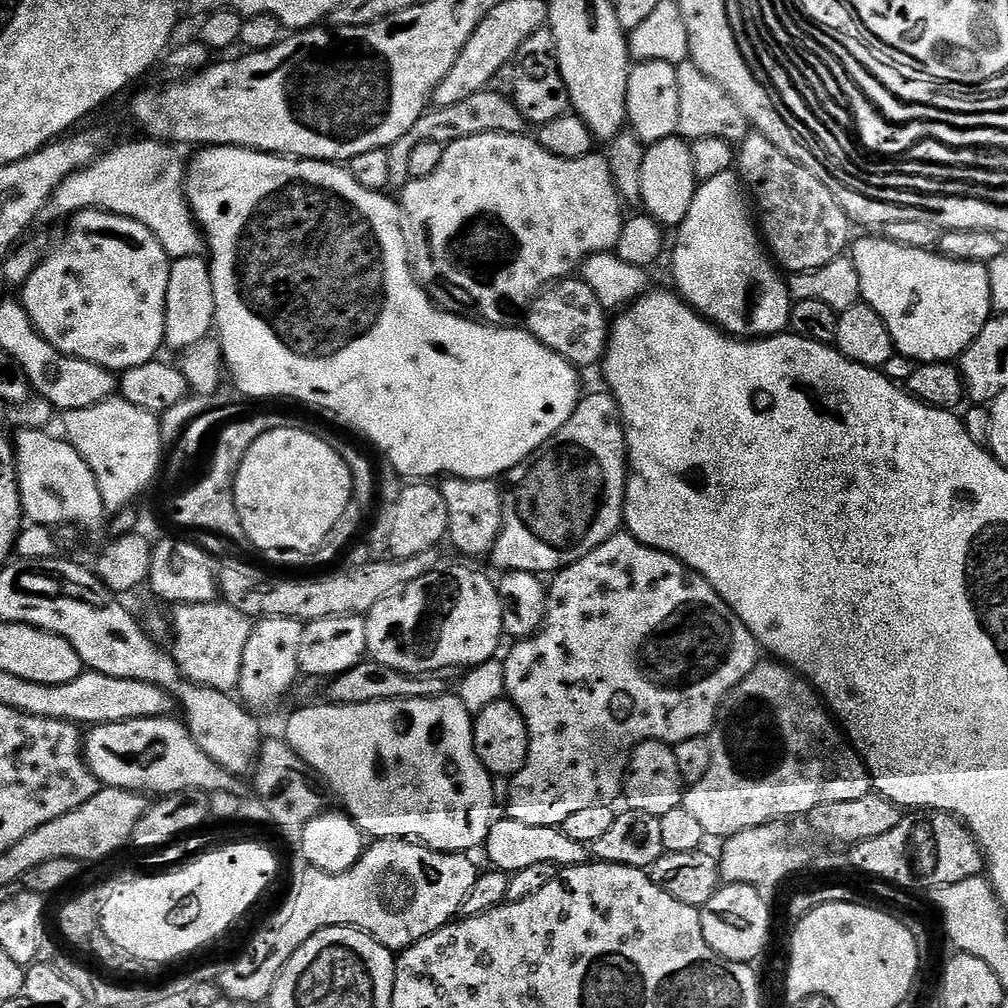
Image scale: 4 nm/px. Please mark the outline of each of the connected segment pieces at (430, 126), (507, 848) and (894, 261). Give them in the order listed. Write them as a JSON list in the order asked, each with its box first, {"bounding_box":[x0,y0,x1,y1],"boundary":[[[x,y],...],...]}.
[{"bounding_box":[386,90,526,186],"boundary":[[[485,90],[478,94],[470,94],[470,98],[466,98],[462,102],[454,102],[454,106],[433,107],[420,115],[418,122],[414,122],[414,126],[386,150],[389,159],[389,185],[396,186],[397,183],[399,185],[401,182],[411,179],[409,174],[410,157],[414,154],[414,150],[422,144],[443,142],[445,145],[449,145],[456,140],[487,132],[501,132],[511,136],[521,135],[525,131],[526,121],[520,108],[516,105],[515,99],[508,97],[507,100],[502,93],[492,91]]]},{"bounding_box":[482,818,590,874],"boundary":[[[507,818],[493,819],[488,837],[484,839],[482,852],[488,855],[488,860],[492,863],[489,865],[495,871],[509,874],[539,864],[555,864],[560,868],[573,868],[579,864],[587,864],[590,860],[589,845],[574,842],[574,838],[566,838],[563,827],[526,826],[526,822]]]},{"bounding_box":[850,234,994,365],"boundary":[[[864,234],[860,241],[853,243],[850,248],[850,259],[858,270],[858,282],[860,283],[860,294],[863,303],[868,304],[874,310],[878,310],[878,318],[886,322],[886,330],[890,330],[890,338],[894,342],[897,353],[906,358],[915,360],[917,365],[921,364],[947,364],[963,356],[965,350],[982,334],[982,326],[992,319],[994,309],[990,298],[990,278],[988,277],[987,267],[983,264],[975,264],[972,260],[952,260],[949,256],[940,255],[939,251],[927,248],[911,248],[902,246],[898,242],[890,242],[880,234]]]}]

